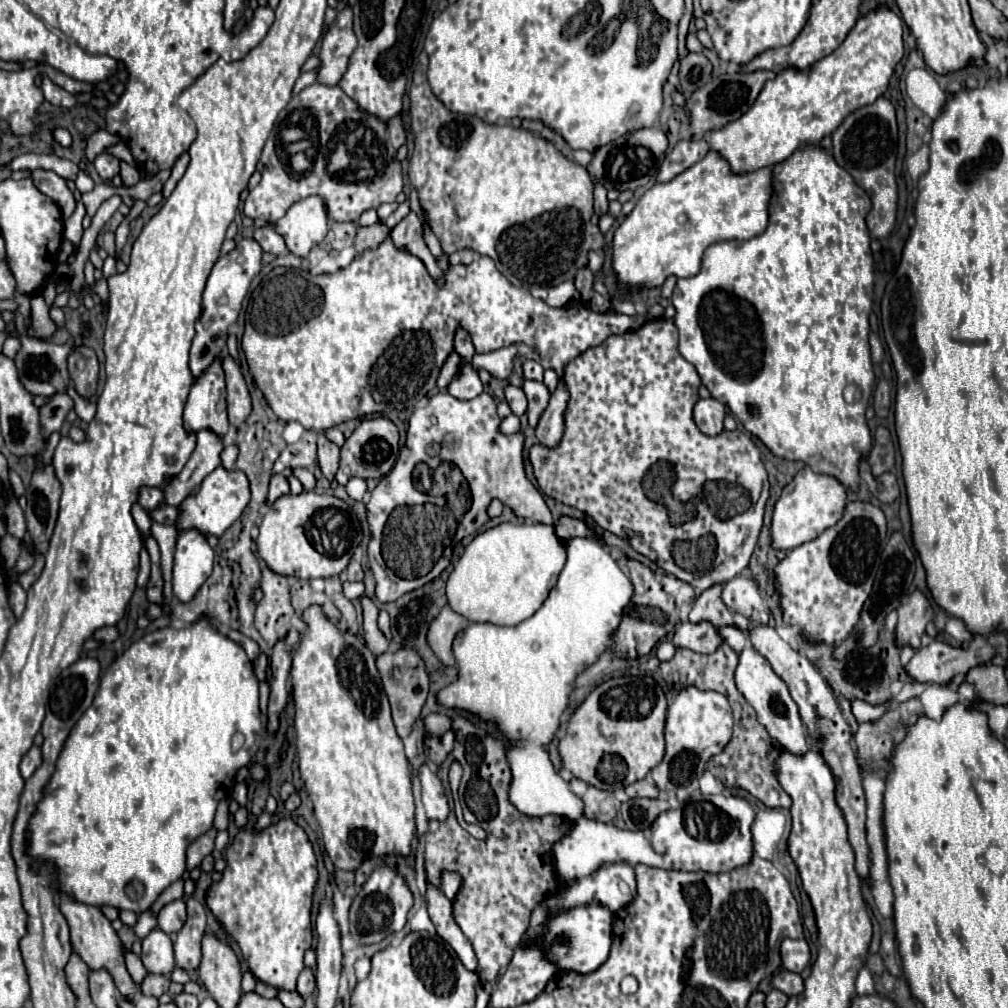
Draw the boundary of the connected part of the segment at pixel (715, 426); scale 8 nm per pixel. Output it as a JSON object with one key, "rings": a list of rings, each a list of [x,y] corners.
{"rings":[[[701,398],[695,404],[693,420],[697,428],[707,436],[717,436],[723,432],[723,420],[725,420],[725,406],[715,398]]]}

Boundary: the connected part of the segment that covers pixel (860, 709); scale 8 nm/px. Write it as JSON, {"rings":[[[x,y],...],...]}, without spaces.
{"rings":[[[853,700],[851,706],[853,706],[853,714],[855,714],[857,722],[877,720],[887,710],[887,706],[873,706],[873,704],[865,702],[865,700]]]}

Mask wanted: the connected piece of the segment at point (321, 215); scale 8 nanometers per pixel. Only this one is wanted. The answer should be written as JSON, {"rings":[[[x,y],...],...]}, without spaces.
{"rings":[[[309,196],[289,208],[289,212],[277,220],[277,232],[285,238],[289,252],[295,256],[307,256],[313,244],[323,242],[327,236],[327,212],[321,196]]]}

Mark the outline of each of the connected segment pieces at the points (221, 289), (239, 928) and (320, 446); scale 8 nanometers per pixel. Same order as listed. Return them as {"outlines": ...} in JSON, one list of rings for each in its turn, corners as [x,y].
{"outlines":[[[[243,238],[237,242],[237,248],[217,260],[213,266],[207,288],[203,292],[203,314],[195,324],[195,338],[191,344],[191,354],[189,354],[189,370],[193,378],[201,376],[225,350],[225,338],[227,338],[227,328],[237,320],[243,298],[249,292],[251,280],[257,276],[261,270],[261,246],[253,238]]],[[[279,820],[261,832],[241,830],[227,846],[225,862],[227,866],[223,870],[223,878],[211,884],[207,892],[207,906],[239,944],[251,974],[267,986],[293,992],[297,976],[305,968],[303,954],[311,948],[311,906],[319,878],[315,866],[317,858],[305,830],[293,820]]],[[[324,434],[317,439],[317,459],[322,474],[332,481],[339,468],[340,448],[329,441]]]]}

